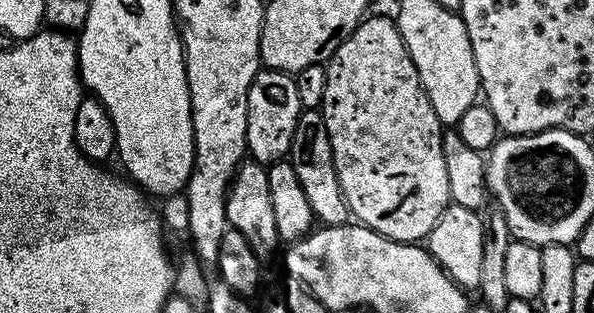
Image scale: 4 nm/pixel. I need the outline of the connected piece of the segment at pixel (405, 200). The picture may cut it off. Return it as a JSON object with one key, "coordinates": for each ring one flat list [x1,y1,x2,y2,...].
{"coordinates":[[367,16,340,43,340,47,326,65,328,75,328,87,324,87,324,99,320,106,320,112,326,130,332,143,332,159,336,167,336,175,340,183,340,191,346,200,346,208,352,214,353,220,359,225,366,225,372,231,384,235,393,241,403,243,418,243,429,237,432,227,436,227,436,219,444,215,447,205,451,204,450,192,448,191,448,170,444,168,444,151,442,150,442,134,444,126,440,119,436,119,436,111,432,111,432,103,428,103,428,95,418,78,416,67,408,55,408,47,404,47,404,39,398,30,397,20,390,17]]}

